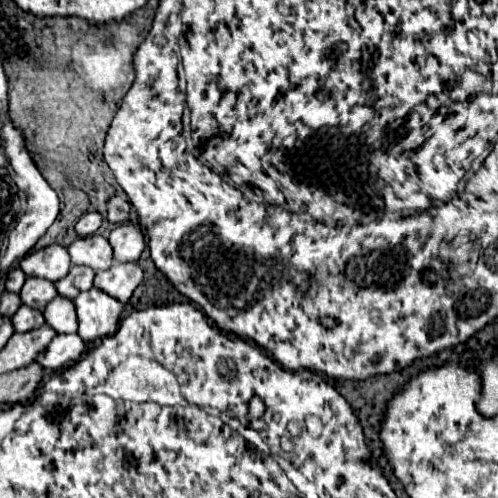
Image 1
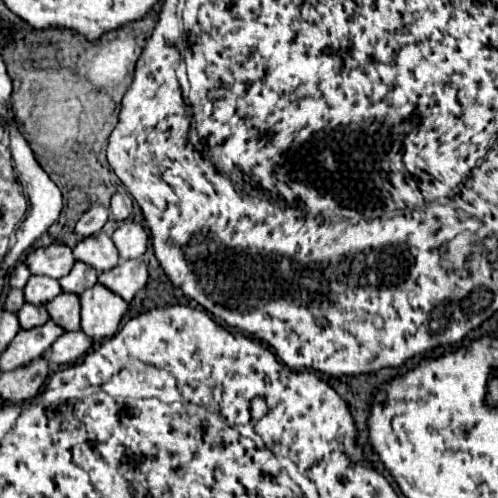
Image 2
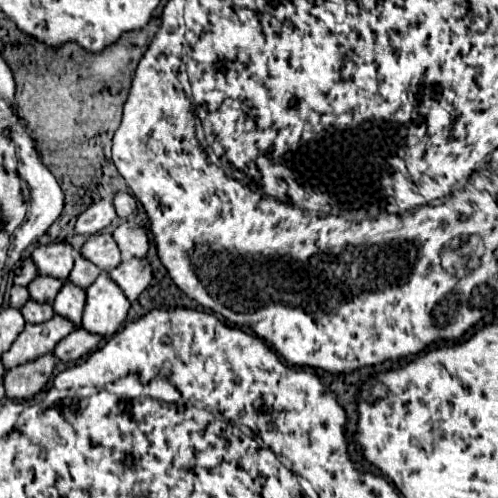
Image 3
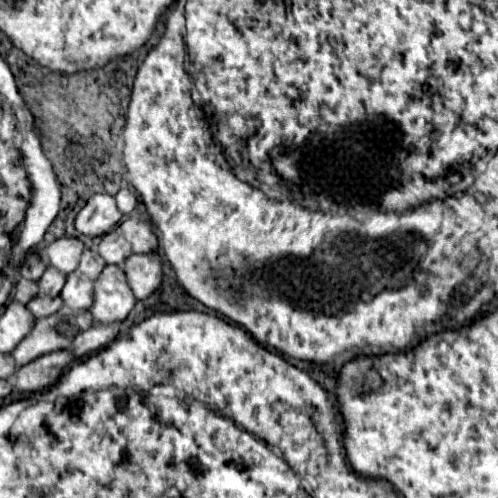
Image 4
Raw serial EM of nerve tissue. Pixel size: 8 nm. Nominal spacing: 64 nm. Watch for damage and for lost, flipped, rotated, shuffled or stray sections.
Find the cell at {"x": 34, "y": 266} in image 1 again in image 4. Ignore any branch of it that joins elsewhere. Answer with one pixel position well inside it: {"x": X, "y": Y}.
{"x": 65, "y": 254}

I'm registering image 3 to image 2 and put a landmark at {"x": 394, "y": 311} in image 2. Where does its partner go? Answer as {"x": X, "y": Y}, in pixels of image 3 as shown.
{"x": 394, "y": 311}

